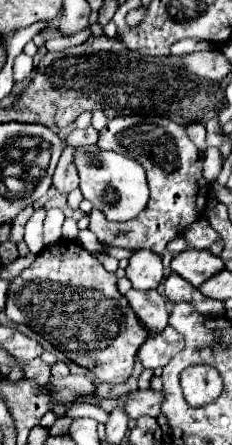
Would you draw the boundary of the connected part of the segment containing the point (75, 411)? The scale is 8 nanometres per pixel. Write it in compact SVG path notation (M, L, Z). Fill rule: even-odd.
M75 402L68 405L66 416L71 418L91 417L99 423L106 424L109 414L101 407L83 402Z

